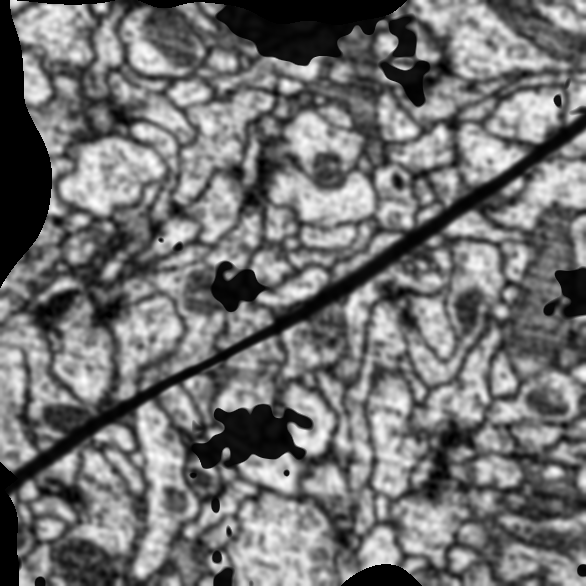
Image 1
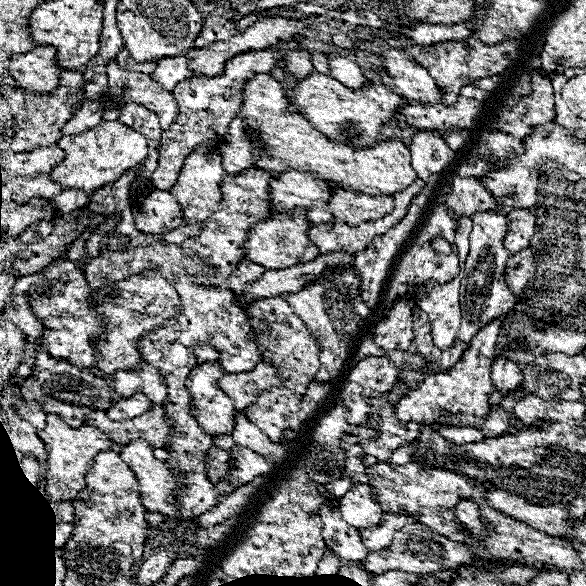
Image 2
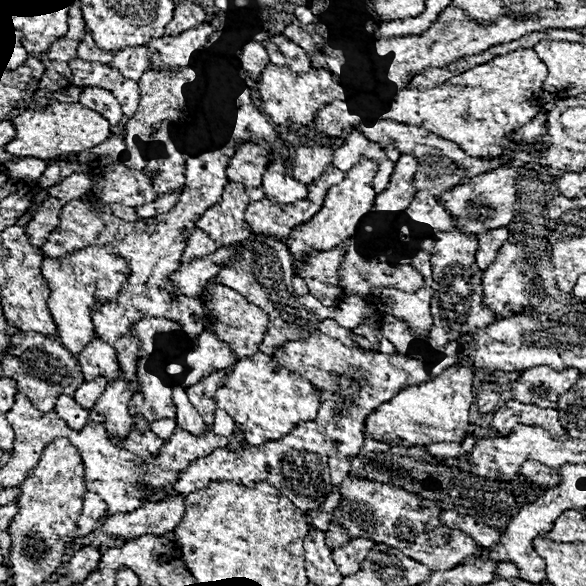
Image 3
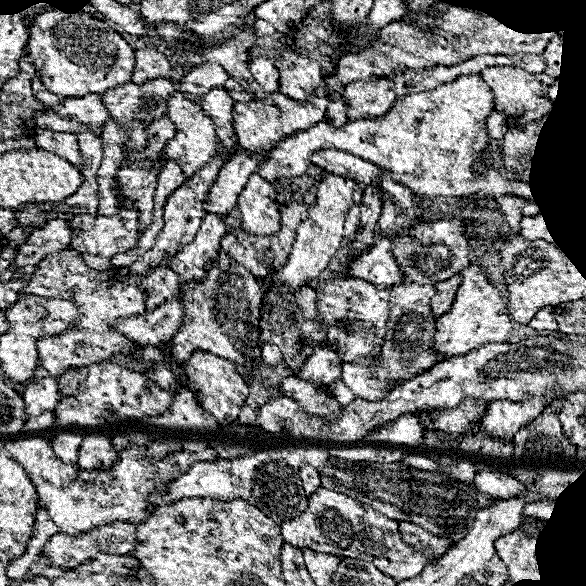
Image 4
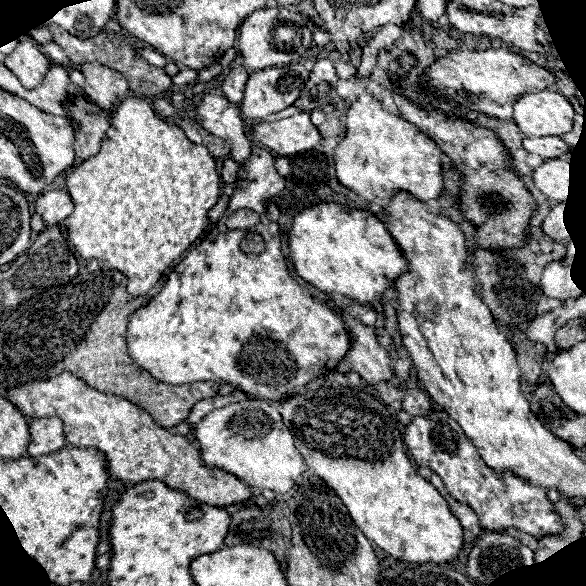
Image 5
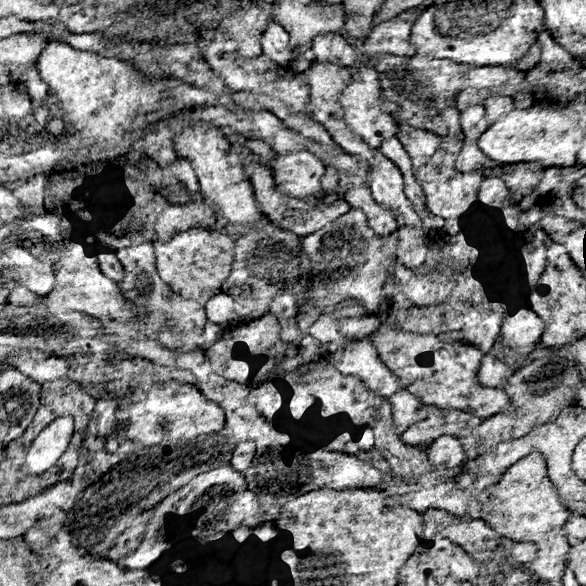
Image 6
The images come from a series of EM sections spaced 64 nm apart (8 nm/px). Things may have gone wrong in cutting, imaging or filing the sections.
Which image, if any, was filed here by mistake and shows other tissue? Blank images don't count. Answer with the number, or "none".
5

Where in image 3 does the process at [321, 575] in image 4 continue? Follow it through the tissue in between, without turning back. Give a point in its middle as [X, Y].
[348, 561]

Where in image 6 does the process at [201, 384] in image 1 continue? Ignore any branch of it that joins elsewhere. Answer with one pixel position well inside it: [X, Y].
[358, 358]

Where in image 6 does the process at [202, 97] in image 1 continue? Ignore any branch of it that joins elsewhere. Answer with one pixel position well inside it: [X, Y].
[494, 78]

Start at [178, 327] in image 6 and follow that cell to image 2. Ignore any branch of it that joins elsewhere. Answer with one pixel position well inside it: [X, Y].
[483, 293]

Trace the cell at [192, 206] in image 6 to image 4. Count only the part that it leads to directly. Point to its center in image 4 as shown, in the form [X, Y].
[379, 266]

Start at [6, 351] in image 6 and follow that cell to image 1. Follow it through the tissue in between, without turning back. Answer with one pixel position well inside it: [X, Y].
[553, 397]

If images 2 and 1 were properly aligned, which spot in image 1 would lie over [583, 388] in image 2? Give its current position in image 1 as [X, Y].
[578, 408]

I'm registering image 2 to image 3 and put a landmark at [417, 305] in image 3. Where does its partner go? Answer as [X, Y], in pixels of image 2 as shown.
[447, 296]

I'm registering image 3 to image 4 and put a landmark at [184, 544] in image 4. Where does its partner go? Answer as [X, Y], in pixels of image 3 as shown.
[214, 529]

